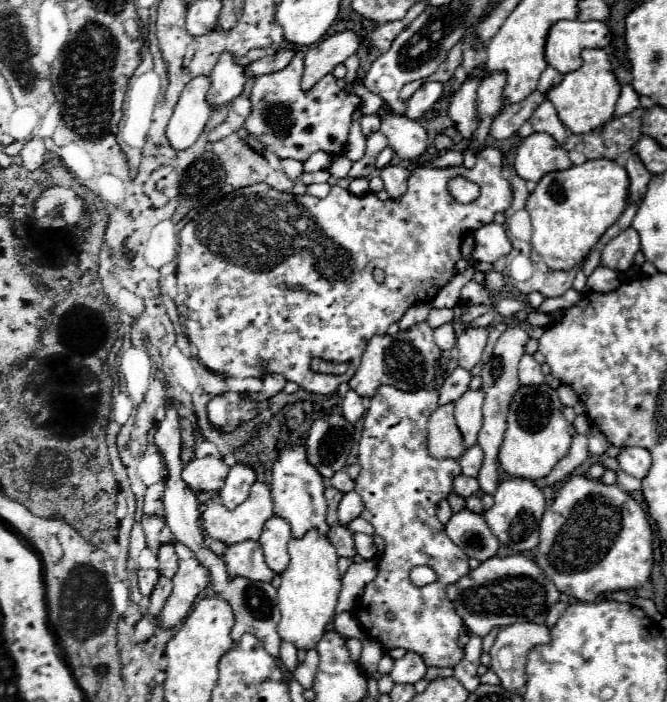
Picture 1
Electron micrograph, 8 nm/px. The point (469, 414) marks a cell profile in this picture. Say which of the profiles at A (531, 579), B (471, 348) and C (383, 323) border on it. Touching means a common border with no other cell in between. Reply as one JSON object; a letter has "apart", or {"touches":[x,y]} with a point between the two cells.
{"A":"apart","B":"apart","C":"apart"}

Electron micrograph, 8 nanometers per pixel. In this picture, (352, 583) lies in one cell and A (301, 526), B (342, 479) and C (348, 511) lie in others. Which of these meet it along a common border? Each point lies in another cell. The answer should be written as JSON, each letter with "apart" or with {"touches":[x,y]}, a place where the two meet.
{"A":"apart","B":"apart","C":"apart"}

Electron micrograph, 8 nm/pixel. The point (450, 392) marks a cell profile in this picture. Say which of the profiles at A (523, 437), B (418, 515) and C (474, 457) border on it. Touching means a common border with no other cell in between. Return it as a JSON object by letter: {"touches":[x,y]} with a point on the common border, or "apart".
{"A":"apart","B":{"touches":[438,397]},"C":"apart"}

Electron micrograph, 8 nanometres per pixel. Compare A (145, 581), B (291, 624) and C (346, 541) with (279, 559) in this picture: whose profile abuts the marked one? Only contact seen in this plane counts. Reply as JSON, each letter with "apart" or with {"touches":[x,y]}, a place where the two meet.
{"A":"apart","B":{"touches":[288,555]},"C":"apart"}

